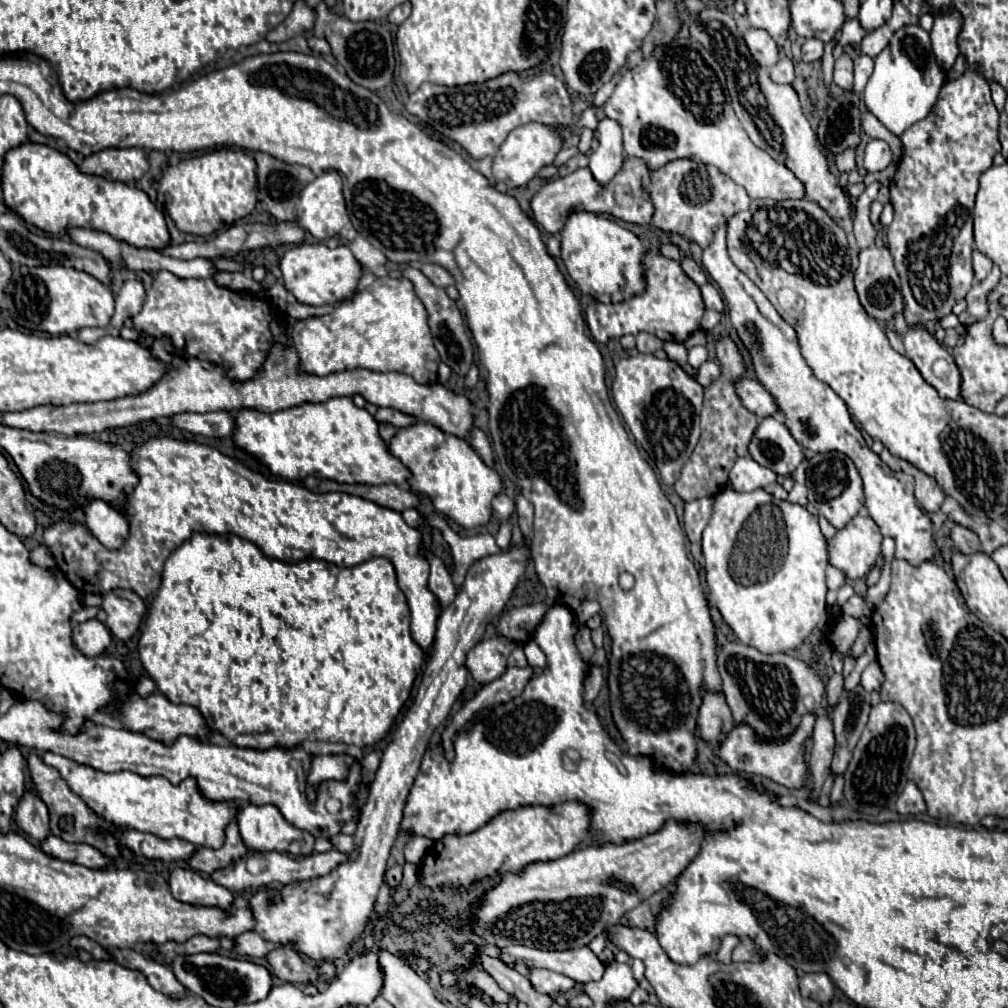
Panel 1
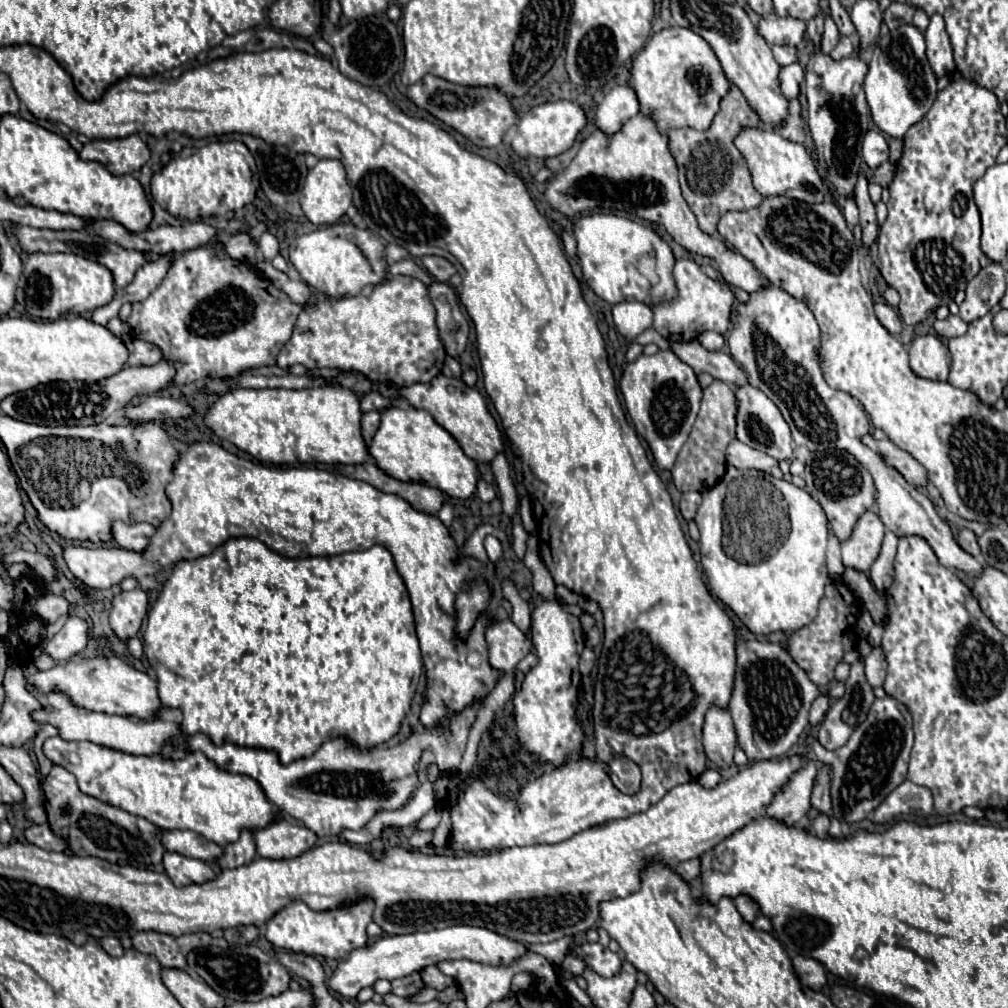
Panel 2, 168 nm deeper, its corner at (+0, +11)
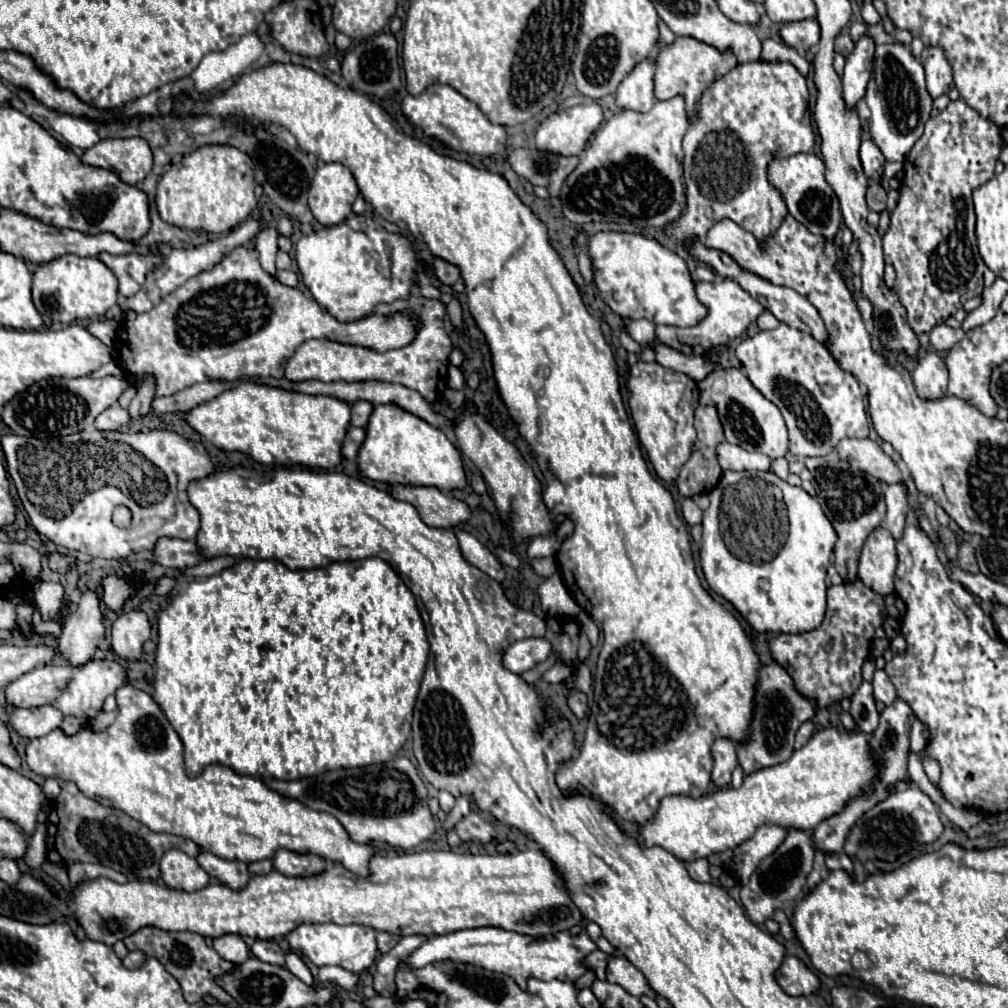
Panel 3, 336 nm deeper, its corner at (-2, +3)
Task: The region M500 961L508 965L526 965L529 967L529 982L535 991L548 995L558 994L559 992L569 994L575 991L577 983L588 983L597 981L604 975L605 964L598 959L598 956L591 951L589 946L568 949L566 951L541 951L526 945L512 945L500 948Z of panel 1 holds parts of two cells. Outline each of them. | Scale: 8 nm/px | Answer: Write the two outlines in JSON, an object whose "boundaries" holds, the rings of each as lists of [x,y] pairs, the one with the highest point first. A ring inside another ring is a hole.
{"boundaries":[[[[515,944],[500,948],[499,959],[512,966],[520,963],[529,968],[548,969],[583,984],[601,979],[606,966],[589,946],[566,951],[541,951]]],[[[529,968],[528,978],[531,985],[533,985],[533,989],[545,995],[556,995],[559,992],[567,995],[569,989],[572,989],[571,992],[577,989],[576,981],[566,975],[561,975],[561,973],[548,971],[548,969]]]]}

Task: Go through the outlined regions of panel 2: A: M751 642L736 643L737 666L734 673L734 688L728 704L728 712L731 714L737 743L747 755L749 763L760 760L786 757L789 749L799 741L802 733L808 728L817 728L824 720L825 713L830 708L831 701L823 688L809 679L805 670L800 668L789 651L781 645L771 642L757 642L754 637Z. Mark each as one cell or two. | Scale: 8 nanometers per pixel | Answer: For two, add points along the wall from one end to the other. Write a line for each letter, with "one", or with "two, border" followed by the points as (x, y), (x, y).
A: two, border (823, 690), (812, 702), (808, 710), (807, 720), (809, 727)

